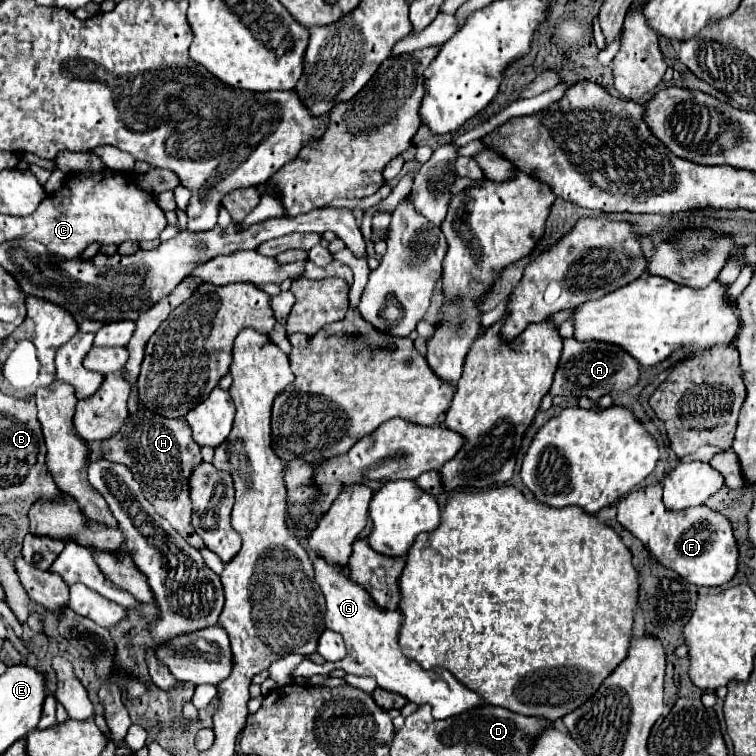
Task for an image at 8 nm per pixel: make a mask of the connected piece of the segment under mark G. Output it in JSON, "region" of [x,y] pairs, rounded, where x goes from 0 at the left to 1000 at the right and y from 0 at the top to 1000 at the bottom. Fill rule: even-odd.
{"region":[[[410,733],[415,757],[418,757],[418,770],[423,772],[423,780],[431,791],[431,828],[442,836],[450,836],[458,852],[458,868],[446,876],[430,876],[426,880],[403,872],[386,890],[389,897],[415,893],[431,893],[443,885],[452,885],[460,892],[471,894],[487,894],[500,902],[503,910],[532,918],[548,931],[569,931],[571,934],[571,947],[585,952],[603,947],[608,942],[616,942],[627,934],[638,931],[638,923],[619,913],[614,905],[608,905],[593,886],[587,884],[574,884],[574,886],[561,886],[553,876],[540,873],[526,854],[526,833],[532,823],[532,812],[526,807],[508,807],[500,799],[495,799],[492,788],[468,767],[463,767],[460,751],[444,749],[431,743],[426,735]]]}

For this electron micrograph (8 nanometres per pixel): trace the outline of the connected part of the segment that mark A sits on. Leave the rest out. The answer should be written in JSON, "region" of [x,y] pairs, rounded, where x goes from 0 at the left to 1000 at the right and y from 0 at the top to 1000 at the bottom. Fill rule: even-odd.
{"region":[[[749,447],[743,476],[733,495],[733,508],[728,513],[728,521],[730,524],[778,524],[780,529],[791,532],[796,521],[804,521],[810,516],[836,513],[844,505],[844,497],[847,497],[847,481],[833,468],[828,468],[825,460],[807,452],[794,452],[794,450],[765,452],[762,447]]]}

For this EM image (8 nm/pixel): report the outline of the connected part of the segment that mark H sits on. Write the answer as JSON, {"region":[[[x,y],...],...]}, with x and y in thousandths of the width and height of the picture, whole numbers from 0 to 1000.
{"region":[[[196,542],[185,545],[183,550],[172,550],[169,558],[161,563],[161,571],[140,582],[138,603],[143,608],[175,619],[180,635],[188,638],[190,656],[204,667],[206,677],[214,685],[220,685],[228,693],[228,698],[243,714],[249,714],[249,720],[254,720],[262,728],[272,725],[270,717],[257,706],[257,698],[251,696],[254,664],[249,656],[246,635],[257,622],[257,616],[267,611],[267,603],[265,603],[265,590],[251,577],[251,566],[246,566],[246,556],[222,556],[214,550],[204,550]]]}

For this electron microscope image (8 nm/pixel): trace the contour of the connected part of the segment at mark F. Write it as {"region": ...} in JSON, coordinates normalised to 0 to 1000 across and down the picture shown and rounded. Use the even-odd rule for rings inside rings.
{"region":[[[873,640],[836,648],[817,661],[815,672],[817,690],[847,712],[876,749],[897,757],[907,770],[921,775],[955,775],[976,757],[976,717],[966,688],[955,677],[942,675],[934,667],[907,675],[884,675],[876,664]]]}

